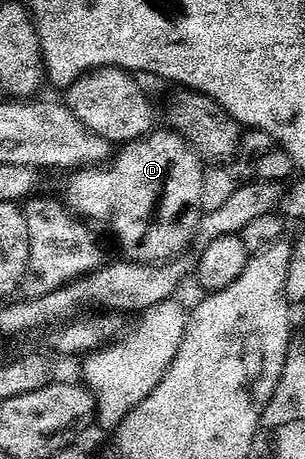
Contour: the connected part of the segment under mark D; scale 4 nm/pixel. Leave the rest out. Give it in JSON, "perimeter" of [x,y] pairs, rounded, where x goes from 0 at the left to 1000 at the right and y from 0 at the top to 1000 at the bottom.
{"perimeter":[[[551,279],[534,281],[515,281],[446,309],[416,312],[397,325],[407,329],[397,336],[390,329],[351,357],[226,377],[223,399],[210,405],[210,431],[203,429],[207,447],[252,477],[344,492],[380,516],[380,527],[407,551],[397,556],[452,582],[511,584],[587,564],[597,556],[590,551],[626,527],[633,532],[646,516],[646,492],[662,473],[656,436],[672,355],[630,329],[597,294]]]}

